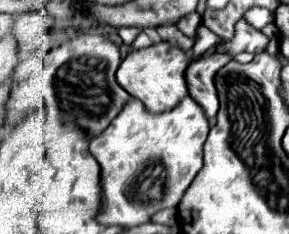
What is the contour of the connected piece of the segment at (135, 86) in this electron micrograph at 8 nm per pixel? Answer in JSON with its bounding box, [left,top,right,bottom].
[116,40,190,112]

